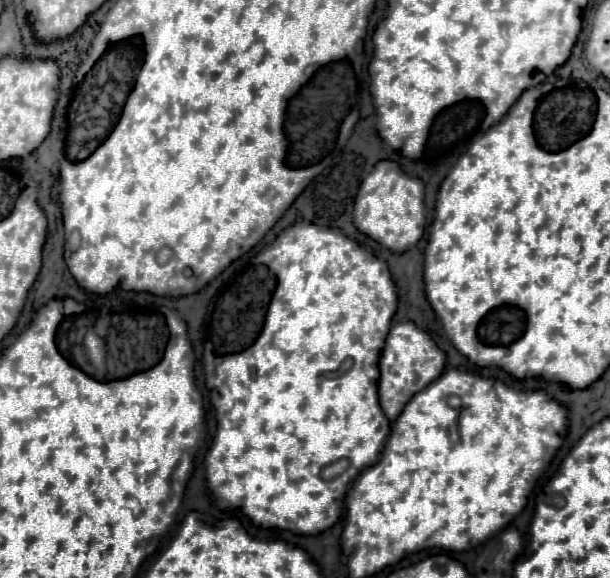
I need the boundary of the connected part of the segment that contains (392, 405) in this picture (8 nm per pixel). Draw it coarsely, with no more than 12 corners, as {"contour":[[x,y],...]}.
{"contour":[[397,323],[379,361],[379,403],[395,421],[445,367],[415,323]]}

